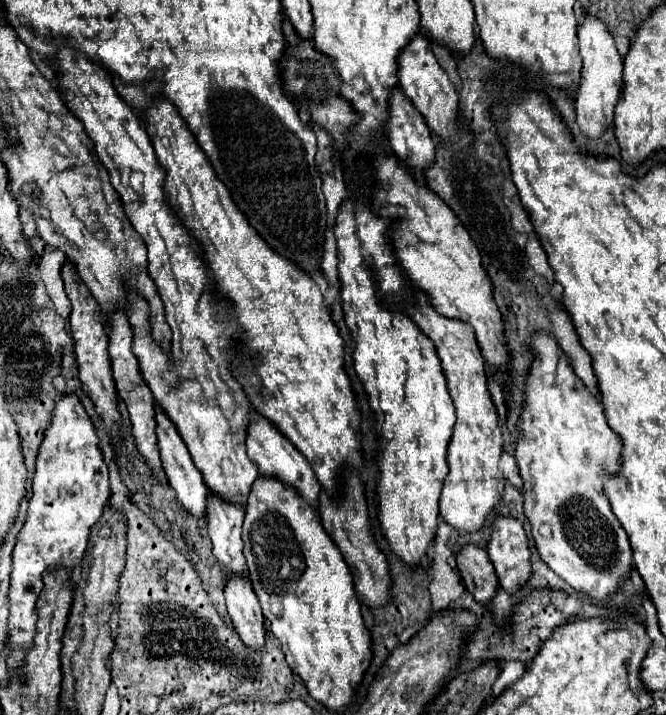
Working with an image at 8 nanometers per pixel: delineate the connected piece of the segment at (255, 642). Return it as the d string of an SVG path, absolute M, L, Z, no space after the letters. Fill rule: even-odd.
M227 580L225 598L231 622L251 652L265 648L265 618L249 580Z

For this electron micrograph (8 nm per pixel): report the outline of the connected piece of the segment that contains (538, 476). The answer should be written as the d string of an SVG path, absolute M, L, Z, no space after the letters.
M539 336L539 340L533 340L533 348L537 358L525 384L527 406L519 422L523 440L515 450L519 474L523 478L525 516L531 522L531 534L541 560L573 590L589 596L593 602L603 602L617 590L619 582L629 578L629 572L633 570L633 550L629 538L615 518L603 490L603 480L609 480L621 472L623 444L607 424L603 406L575 376L557 342L547 340L547 336Z

